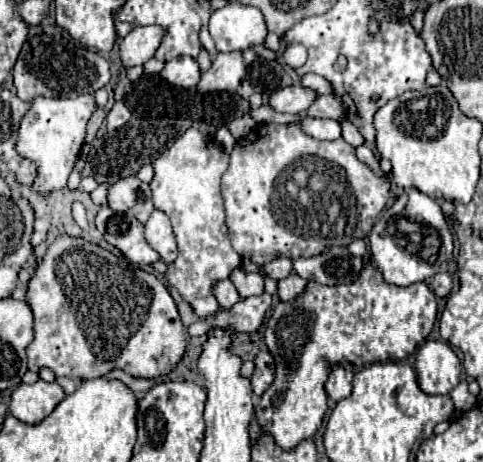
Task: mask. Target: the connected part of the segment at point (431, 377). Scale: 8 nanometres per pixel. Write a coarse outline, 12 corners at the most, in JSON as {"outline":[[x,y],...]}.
{"outline":[[446,342],[418,350],[416,374],[426,394],[450,394],[462,364]]}

